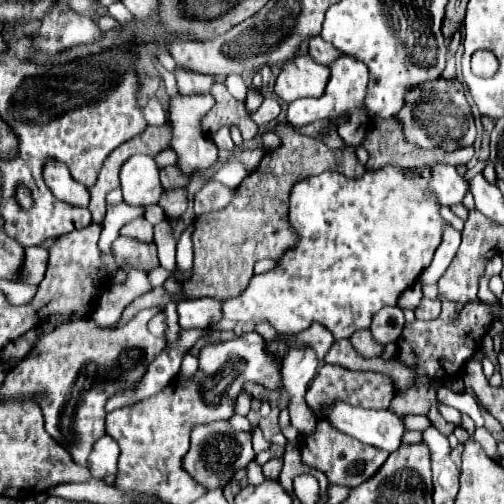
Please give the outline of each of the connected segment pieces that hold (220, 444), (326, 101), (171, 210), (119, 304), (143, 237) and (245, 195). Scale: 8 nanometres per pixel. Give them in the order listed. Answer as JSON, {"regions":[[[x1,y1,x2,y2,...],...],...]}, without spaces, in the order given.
{"regions":[[[211,422,211,424,203,424,203,426,195,426,193,432,191,432,191,448,189,452,183,456,183,468,199,482,203,484,205,488,213,490,213,488,221,488,225,486,231,476,239,470,239,468,245,468,251,460,255,458,255,452,253,452,253,446,251,446,251,432,235,432,231,430,225,422]],[[343,56,331,64,331,78,325,88,325,94,319,98,301,98,297,102,289,104,287,120,293,126,305,126,315,120,335,120,339,136,345,144,363,144,363,138,367,136,367,130,371,126,371,118,365,112,363,100,367,96,367,82,369,82,369,70,363,62]],[[177,188,161,194,159,206,167,212,169,218,179,218,187,210,187,190]],[[126,265,126,273,126,280,122,284,107,285,103,295,96,302,92,319,99,327,117,323,126,306,152,289,145,272]],[[143,217,132,220,125,224,120,230,120,234,130,236,143,242,151,242,153,239,152,225]],[[277,122,275,134,279,134,281,144,269,150,261,164,243,178,243,182,233,188,231,202,209,214,195,216,193,220,193,270,191,278,183,284,183,292,189,298,231,298,245,290,249,278,253,276,253,264,261,258,279,260,287,248,295,244,295,234,287,220,289,210,289,190,295,182,321,174,325,170,337,170,345,176,361,176,365,166,359,164,353,146,343,146,331,150,319,138,297,132,289,122]]]}

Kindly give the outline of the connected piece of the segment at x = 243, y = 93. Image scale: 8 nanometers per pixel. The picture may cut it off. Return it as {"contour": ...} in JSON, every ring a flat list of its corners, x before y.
{"contour":[[230,74,225,80,225,85,234,98,245,102,248,90,240,75]]}

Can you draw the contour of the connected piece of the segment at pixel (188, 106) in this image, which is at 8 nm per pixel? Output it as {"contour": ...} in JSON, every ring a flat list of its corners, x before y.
{"contour":[[210,93,181,95,171,98,169,104,169,124,173,126,173,140,171,148,179,154,179,166,183,172,205,172,217,162,217,146,203,134,201,130,201,116,205,116,214,105,215,100]]}

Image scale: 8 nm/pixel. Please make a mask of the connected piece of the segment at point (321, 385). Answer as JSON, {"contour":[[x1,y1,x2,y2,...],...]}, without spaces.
{"contour":[[323,364,321,370,317,372,315,380,311,382,307,390,307,404,315,412,323,412,325,408,333,406,333,402,347,402,351,406,361,406,361,408,389,408,391,398,395,394,393,382,379,372,353,372,341,366,333,364]]}

